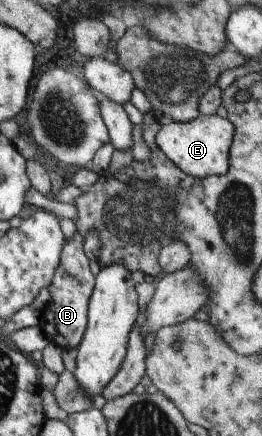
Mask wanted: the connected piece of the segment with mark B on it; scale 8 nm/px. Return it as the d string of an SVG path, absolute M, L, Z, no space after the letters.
M77 232L71 240L66 240L55 278L48 287L50 303L46 306L42 319L44 331L51 337L50 342L57 343L64 349L77 349L86 337L89 325L90 300L94 296L96 276L89 268L89 256L85 252L84 237Z

